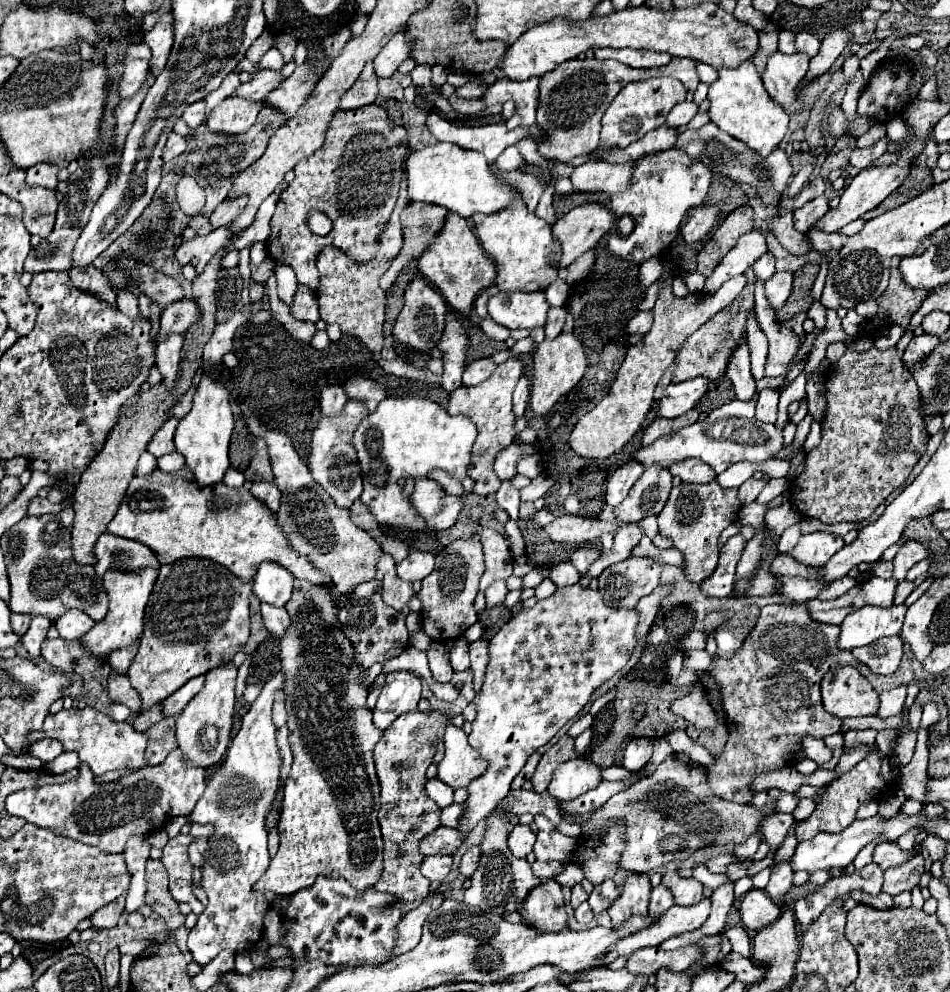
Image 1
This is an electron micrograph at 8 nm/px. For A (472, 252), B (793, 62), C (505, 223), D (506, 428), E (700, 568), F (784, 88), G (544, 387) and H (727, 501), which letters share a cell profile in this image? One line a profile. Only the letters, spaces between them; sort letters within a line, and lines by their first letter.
A
B F
C
D
E H
G

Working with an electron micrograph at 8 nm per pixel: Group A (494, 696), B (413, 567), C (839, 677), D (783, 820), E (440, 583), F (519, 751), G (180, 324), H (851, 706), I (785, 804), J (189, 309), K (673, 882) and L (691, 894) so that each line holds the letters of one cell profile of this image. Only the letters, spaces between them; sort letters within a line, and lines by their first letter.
A F
B
C H
D
E
G J
I
K L

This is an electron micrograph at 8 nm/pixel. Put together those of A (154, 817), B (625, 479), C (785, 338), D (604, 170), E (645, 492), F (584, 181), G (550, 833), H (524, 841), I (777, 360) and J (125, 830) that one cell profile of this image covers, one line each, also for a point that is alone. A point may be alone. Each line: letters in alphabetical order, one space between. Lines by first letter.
A J
B
C I
D F
E
G
H

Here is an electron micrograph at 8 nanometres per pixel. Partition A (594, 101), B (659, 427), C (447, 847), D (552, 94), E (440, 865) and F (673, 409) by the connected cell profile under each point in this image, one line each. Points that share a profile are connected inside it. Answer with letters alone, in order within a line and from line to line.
A D
B
C
E
F

